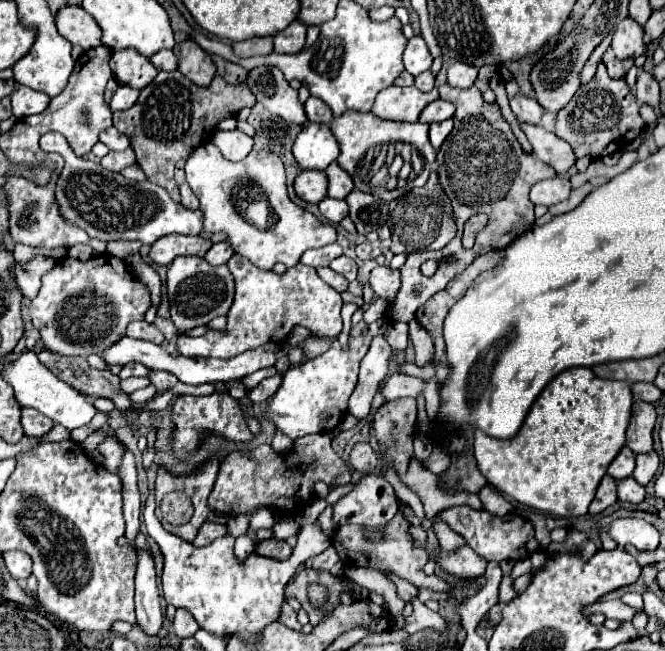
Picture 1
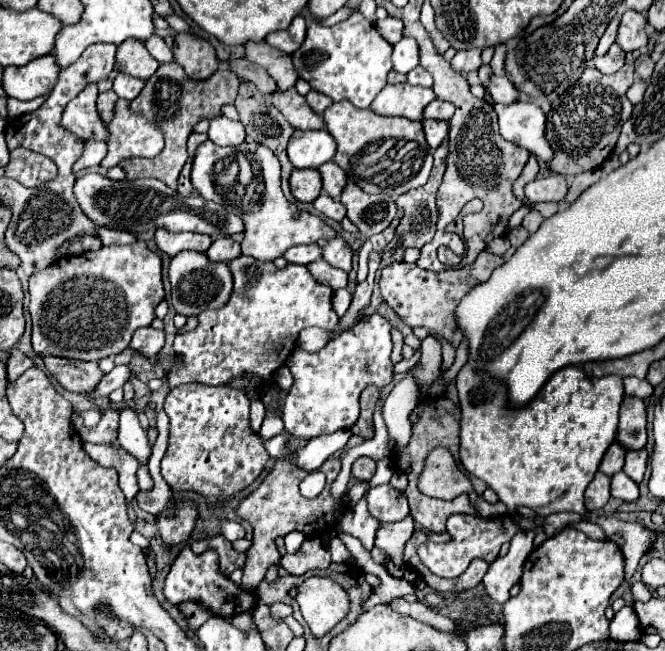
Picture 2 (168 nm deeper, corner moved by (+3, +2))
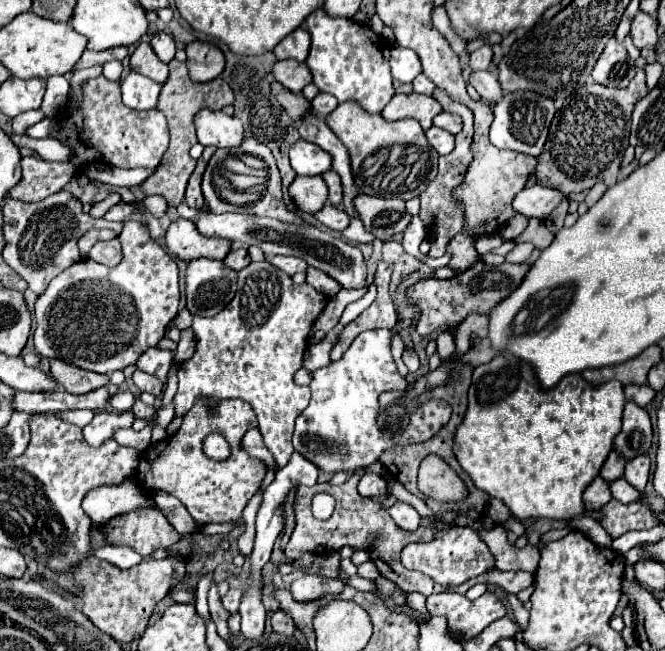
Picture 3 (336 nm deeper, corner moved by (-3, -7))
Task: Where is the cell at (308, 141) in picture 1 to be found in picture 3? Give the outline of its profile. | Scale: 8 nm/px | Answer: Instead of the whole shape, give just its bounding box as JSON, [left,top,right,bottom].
[290,140,332,176]

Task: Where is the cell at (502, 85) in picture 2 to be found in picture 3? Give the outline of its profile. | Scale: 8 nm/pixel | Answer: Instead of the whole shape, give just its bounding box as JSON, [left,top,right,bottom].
[470,70,504,104]

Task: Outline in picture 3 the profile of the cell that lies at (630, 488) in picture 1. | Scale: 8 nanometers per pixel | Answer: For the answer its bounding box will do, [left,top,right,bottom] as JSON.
[610,478,642,504]

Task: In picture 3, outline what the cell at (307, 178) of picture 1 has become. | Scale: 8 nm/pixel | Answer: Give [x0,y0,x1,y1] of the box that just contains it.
[288,176,328,214]

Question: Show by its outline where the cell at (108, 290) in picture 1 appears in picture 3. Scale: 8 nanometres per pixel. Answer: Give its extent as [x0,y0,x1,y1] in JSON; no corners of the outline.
[34,220,180,374]

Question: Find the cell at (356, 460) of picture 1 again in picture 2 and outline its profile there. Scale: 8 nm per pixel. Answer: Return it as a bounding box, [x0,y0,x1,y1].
[352,457,376,481]

